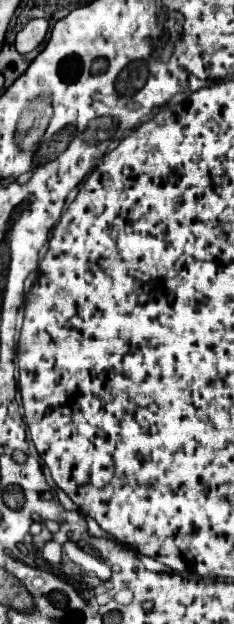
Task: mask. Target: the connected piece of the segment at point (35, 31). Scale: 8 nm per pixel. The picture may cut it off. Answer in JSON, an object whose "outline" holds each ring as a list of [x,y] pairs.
{"outline":[[[46,18],[28,20],[28,24],[16,36],[16,50],[20,54],[32,52],[36,46],[42,44],[42,40],[46,38],[46,32],[48,32],[48,20]]]}

